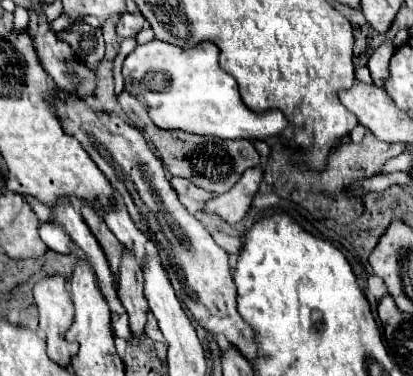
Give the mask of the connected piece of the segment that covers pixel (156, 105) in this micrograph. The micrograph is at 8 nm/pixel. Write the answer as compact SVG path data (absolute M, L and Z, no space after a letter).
M151 40L137 44L123 62L125 90L137 96L149 110L149 118L163 130L181 130L199 136L217 138L267 138L279 136L287 120L279 110L253 114L239 98L237 82L219 66L219 48L211 42L183 50L173 44Z

